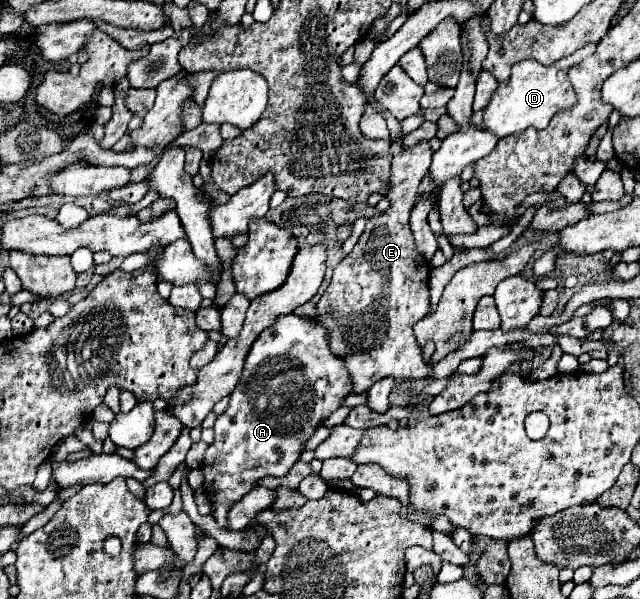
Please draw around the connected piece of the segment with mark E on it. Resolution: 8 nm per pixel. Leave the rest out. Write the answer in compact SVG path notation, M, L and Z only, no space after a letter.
M418 143L414 149L404 149L398 157L392 159L392 175L386 199L390 207L368 219L364 233L360 235L358 243L354 245L352 253L342 259L332 275L332 281L320 301L316 303L316 315L308 317L314 323L326 327L328 347L332 353L344 359L344 367L352 379L352 393L360 395L368 391L378 379L392 377L392 379L406 379L406 377L448 377L456 371L456 367L468 357L482 357L492 347L502 347L506 343L522 341L526 347L560 345L564 353L582 355L592 351L606 351L608 363L616 365L620 351L618 345L610 339L600 341L580 341L580 339L561 335L555 337L550 333L528 333L526 329L516 331L474 331L464 347L449 353L436 365L428 367L422 359L422 351L416 343L412 333L412 325L420 321L430 311L430 293L428 293L428 263L424 263L424 255L416 251L416 243L410 231L410 211L416 203L418 185L424 179L430 167L432 151L428 143Z

